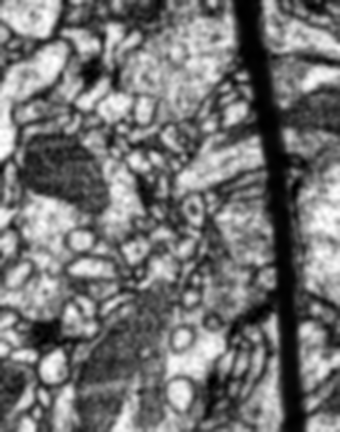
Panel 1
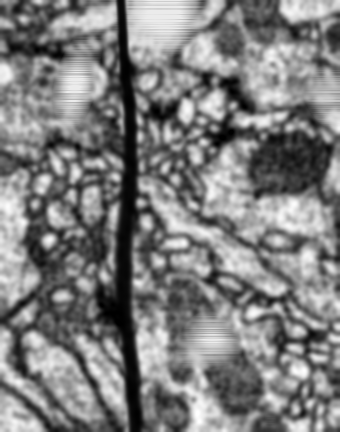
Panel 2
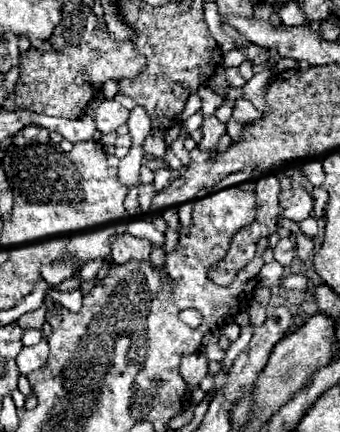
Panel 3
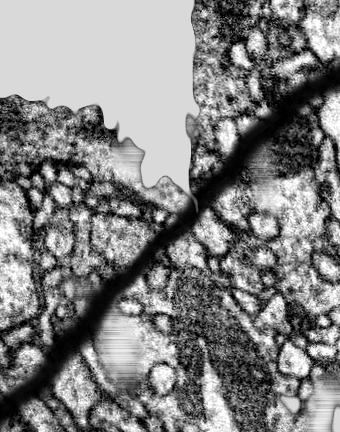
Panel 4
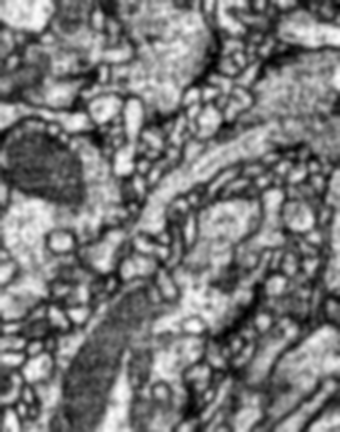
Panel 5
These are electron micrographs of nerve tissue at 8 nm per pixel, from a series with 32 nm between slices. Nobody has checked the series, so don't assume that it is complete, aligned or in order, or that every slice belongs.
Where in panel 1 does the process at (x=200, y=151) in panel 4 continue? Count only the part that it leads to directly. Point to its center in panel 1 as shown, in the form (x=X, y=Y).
(x=168, y=137)

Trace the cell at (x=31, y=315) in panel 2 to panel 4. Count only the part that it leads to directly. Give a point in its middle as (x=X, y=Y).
(x=21, y=335)

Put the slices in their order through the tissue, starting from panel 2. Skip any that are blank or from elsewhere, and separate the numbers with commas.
2, 3, 5, 4, 1

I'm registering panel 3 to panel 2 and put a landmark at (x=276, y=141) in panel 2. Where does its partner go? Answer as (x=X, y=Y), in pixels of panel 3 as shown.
(x=53, y=148)

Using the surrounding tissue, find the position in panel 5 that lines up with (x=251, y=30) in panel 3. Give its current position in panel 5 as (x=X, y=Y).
(x=247, y=18)

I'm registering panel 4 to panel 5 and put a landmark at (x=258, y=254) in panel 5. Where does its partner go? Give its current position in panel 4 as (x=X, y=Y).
(x=99, y=276)

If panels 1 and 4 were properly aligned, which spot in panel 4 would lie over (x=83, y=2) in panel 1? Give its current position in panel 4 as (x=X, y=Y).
(x=285, y=21)

